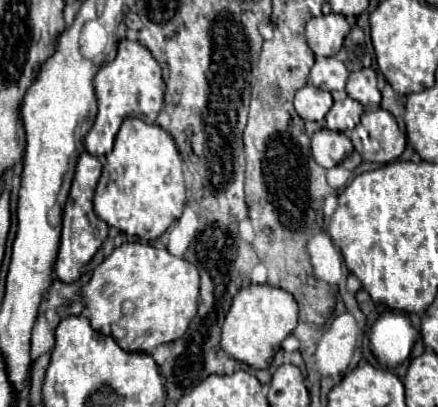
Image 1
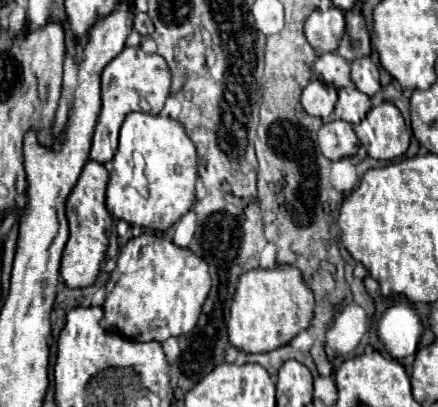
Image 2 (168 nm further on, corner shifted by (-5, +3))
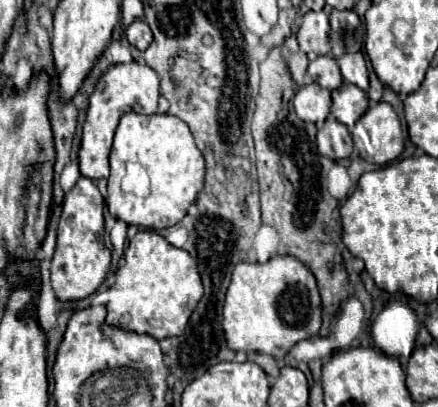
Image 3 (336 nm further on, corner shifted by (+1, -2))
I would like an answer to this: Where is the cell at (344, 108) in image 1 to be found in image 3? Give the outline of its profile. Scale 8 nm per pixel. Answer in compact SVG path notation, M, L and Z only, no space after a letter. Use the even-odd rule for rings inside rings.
M344 83L344 89L332 91L332 115L344 123L346 127L354 127L354 123L364 115L368 109L368 97L356 85Z

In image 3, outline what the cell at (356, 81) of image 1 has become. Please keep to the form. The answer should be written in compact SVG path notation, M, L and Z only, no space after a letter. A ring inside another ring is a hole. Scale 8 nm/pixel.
M346 53L338 59L338 65L344 81L360 87L362 91L368 91L368 69L362 53Z

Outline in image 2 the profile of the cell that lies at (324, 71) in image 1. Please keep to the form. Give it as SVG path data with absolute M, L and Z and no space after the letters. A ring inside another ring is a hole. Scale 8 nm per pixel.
M328 52L328 54L318 56L318 60L314 64L314 72L322 82L326 82L334 88L344 88L344 86L352 84L350 62L344 60L342 56L338 56L336 52Z

